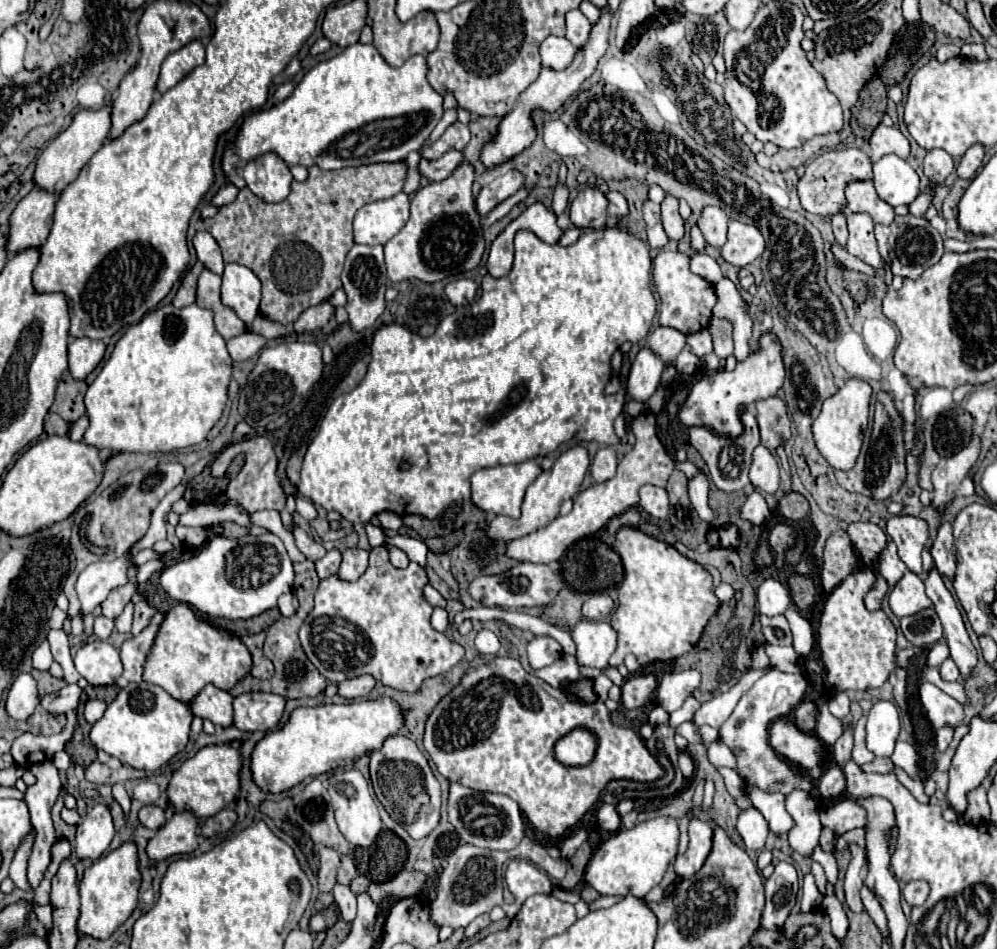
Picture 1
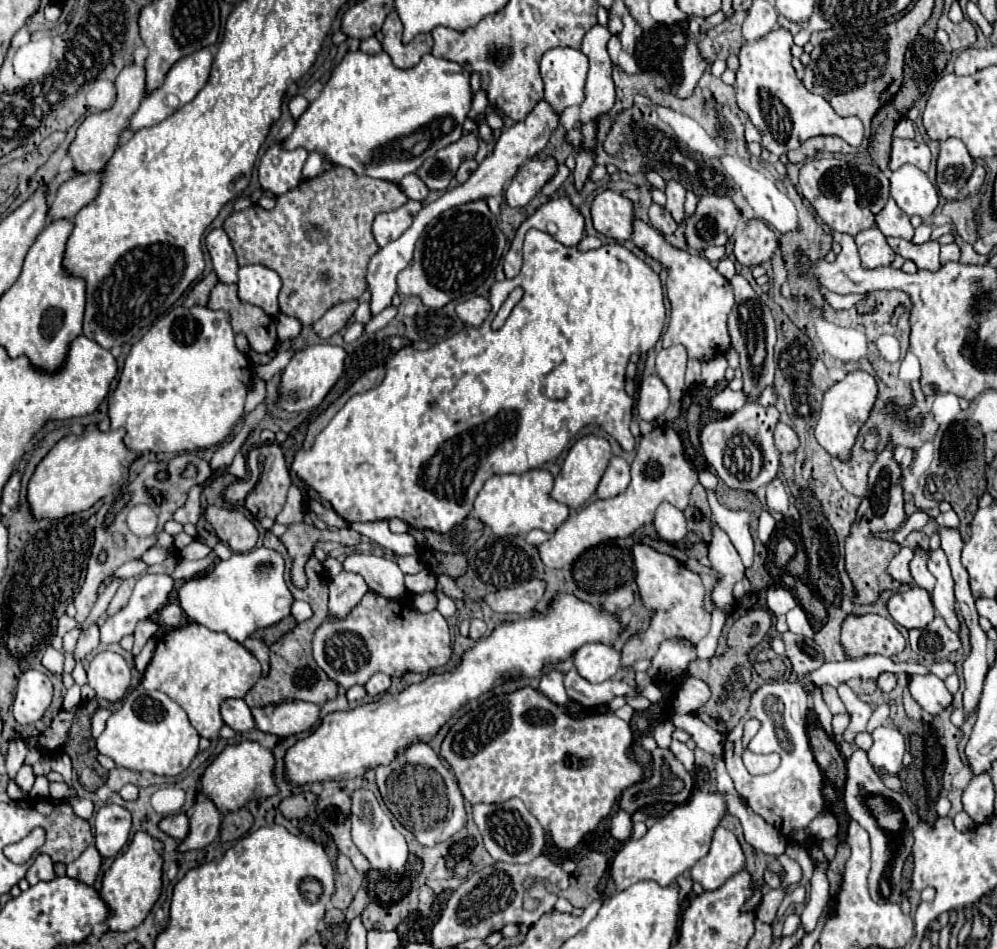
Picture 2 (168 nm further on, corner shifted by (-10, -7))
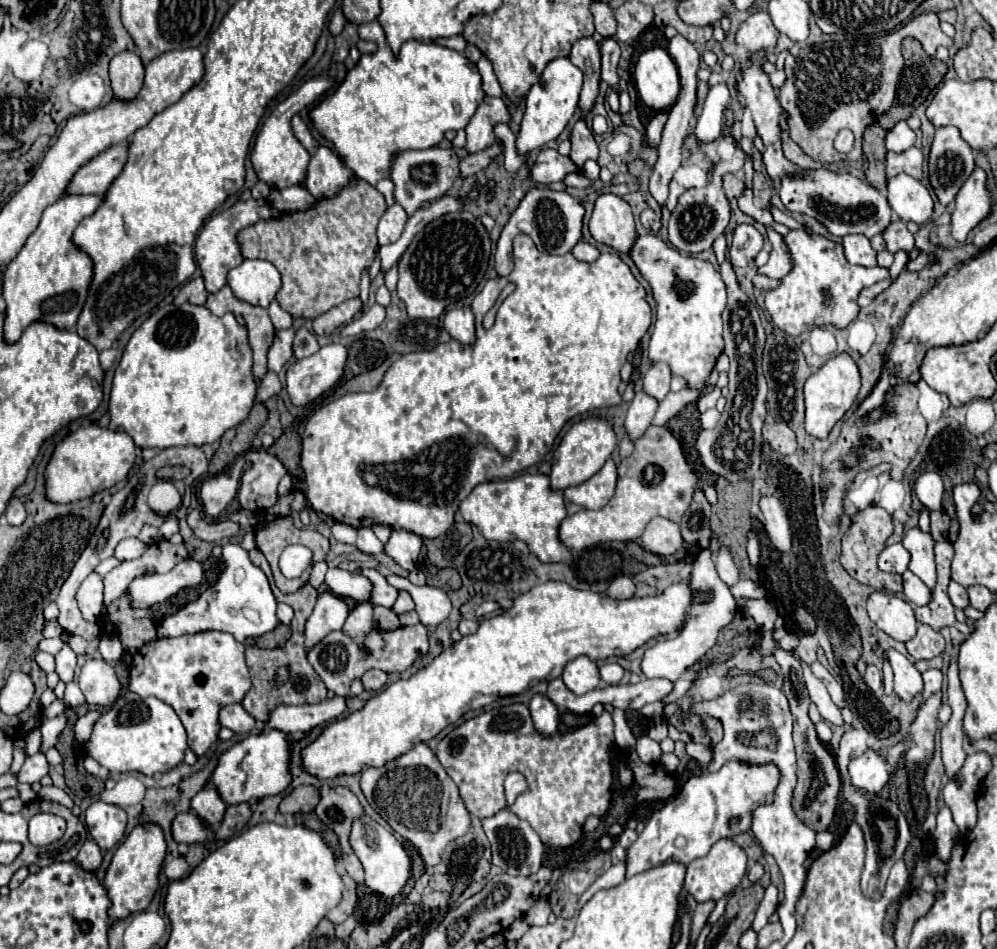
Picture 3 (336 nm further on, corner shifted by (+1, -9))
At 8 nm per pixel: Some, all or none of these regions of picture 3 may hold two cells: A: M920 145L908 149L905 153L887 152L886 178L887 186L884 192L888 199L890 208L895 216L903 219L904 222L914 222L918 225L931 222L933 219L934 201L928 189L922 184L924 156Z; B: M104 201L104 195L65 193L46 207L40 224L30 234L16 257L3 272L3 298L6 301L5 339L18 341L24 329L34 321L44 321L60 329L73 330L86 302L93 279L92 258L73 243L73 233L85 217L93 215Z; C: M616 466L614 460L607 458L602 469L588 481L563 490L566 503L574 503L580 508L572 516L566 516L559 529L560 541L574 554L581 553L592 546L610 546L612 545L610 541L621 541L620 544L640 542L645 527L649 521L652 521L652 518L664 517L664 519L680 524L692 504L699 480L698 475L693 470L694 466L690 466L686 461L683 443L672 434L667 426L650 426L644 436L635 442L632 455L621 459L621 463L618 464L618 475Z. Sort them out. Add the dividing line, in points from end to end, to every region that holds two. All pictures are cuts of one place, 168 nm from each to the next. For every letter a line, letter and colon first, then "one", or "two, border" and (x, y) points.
A: two, border (887, 179), (899, 172), (905, 172), (920, 181)
B: one
C: two, border (618, 475), (613, 495), (605, 505), (596, 509), (585, 507), (580, 509)

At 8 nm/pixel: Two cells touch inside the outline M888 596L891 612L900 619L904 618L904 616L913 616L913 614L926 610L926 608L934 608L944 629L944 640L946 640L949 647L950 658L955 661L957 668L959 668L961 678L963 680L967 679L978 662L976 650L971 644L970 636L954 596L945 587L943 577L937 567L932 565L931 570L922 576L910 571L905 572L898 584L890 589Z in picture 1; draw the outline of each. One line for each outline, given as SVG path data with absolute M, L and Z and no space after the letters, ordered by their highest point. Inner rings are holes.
M932 565L931 570L921 577L925 583L925 593L929 596L932 607L943 626L944 640L949 647L950 658L955 661L961 678L965 680L970 676L978 660L962 614L935 565Z
M910 571L905 572L898 584L890 589L888 596L891 612L900 619L932 607L922 577Z

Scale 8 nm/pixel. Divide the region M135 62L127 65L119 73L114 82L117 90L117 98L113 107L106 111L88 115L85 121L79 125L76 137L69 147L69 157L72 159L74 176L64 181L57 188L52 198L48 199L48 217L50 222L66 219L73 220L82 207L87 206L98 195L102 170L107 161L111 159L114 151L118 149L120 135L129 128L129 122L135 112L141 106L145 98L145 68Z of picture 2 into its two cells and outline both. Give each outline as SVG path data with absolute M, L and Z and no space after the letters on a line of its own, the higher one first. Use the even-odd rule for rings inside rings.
M135 62L127 65L119 73L114 82L117 90L117 98L113 107L106 111L88 115L85 121L79 125L76 137L69 147L69 157L72 159L74 176L84 175L90 172L102 172L107 161L111 159L114 151L118 149L120 135L129 128L129 122L135 112L141 106L145 98L145 68Z
M102 172L84 173L84 175L72 176L72 178L64 181L61 186L57 188L52 198L48 199L48 217L50 222L66 219L67 221L73 220L78 211L82 207L87 206L98 195L100 178Z

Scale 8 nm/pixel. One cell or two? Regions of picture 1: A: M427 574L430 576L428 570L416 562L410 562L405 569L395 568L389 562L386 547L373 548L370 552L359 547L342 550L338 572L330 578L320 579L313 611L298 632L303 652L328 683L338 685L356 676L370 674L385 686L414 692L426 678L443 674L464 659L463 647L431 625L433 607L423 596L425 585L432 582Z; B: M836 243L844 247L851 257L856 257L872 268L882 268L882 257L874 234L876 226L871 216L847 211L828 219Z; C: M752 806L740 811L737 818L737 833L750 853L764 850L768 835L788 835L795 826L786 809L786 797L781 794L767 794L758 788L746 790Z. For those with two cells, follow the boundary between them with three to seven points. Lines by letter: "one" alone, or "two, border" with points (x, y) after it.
A: two, border (370, 552), (367, 559), (367, 567), (356, 580), (346, 582), (339, 579), (336, 575)
B: two, border (845, 213), (846, 238), (844, 247)
C: two, border (752, 806), (762, 815), (771, 833)

